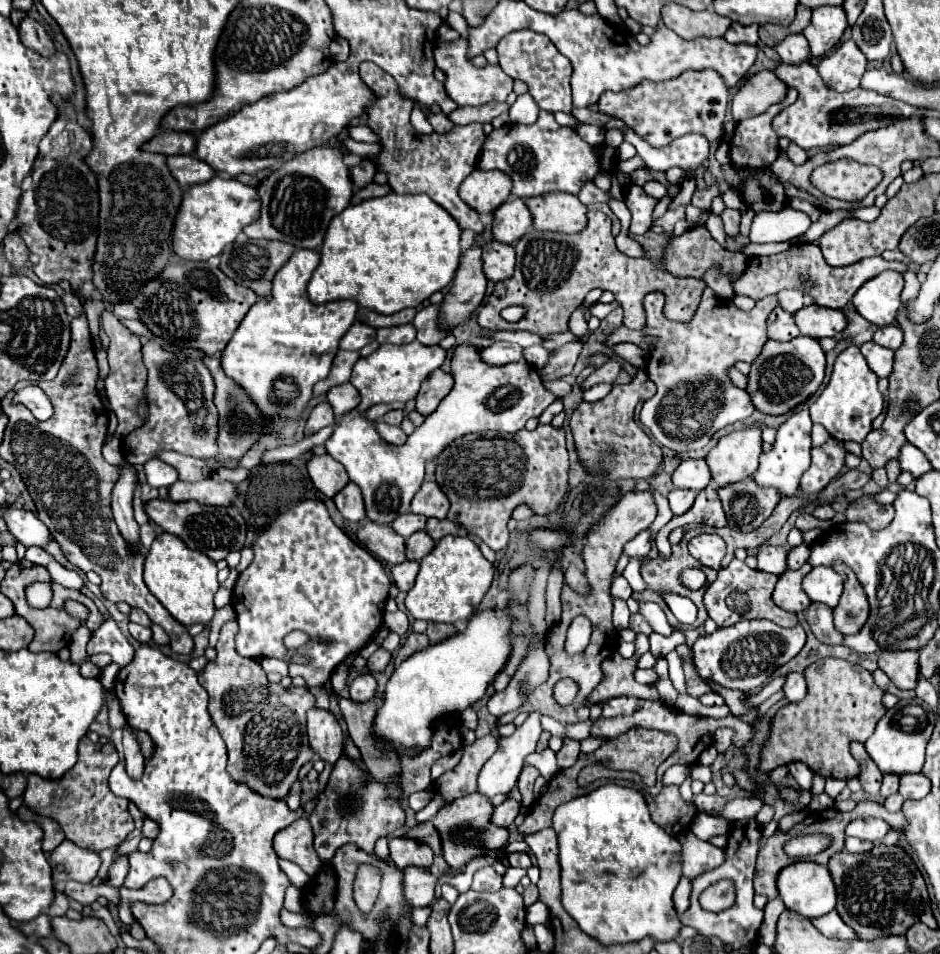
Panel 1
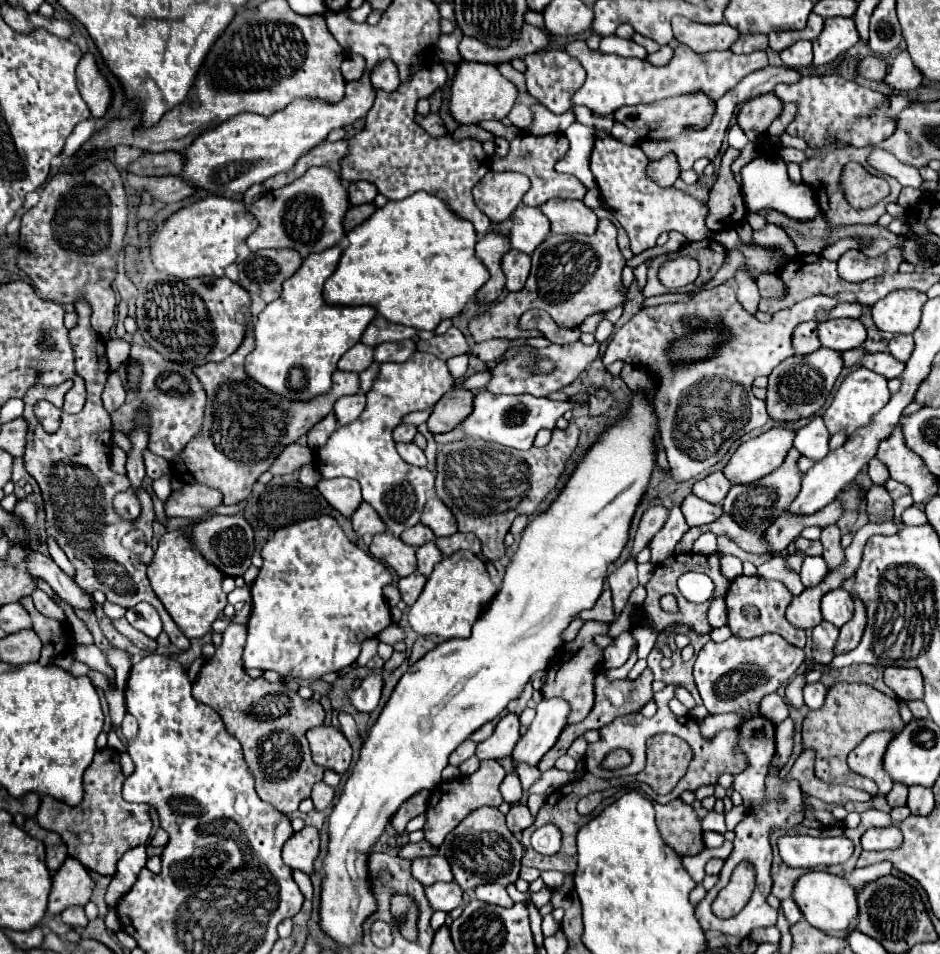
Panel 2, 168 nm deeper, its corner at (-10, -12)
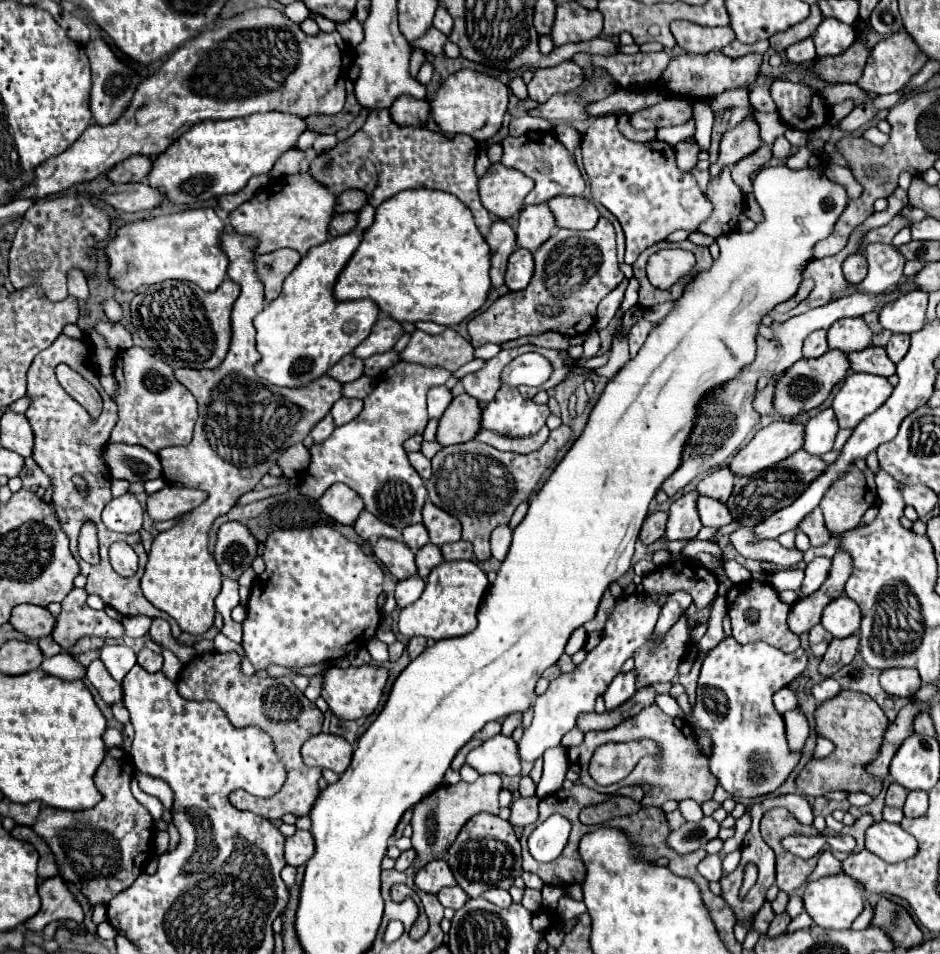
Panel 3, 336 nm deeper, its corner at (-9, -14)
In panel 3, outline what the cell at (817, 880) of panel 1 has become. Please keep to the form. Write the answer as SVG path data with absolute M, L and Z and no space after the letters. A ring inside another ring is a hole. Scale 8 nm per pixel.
M845 872L823 876L815 882L809 882L805 888L805 910L813 918L813 922L821 928L831 928L831 930L847 930L851 928L853 920L863 912L863 894L859 890L859 882Z

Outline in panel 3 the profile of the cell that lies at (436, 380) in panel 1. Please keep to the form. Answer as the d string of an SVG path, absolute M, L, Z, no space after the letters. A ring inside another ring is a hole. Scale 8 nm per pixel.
M461 394L451 400L443 412L437 428L437 442L441 446L465 444L481 430L481 408L473 396Z

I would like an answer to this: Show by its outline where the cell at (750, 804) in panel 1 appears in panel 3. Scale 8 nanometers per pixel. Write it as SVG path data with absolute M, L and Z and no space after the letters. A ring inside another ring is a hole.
M703 818L699 822L685 822L679 830L673 830L667 836L667 846L675 850L679 856L691 854L699 848L705 848L705 844L719 834L719 824L713 818Z

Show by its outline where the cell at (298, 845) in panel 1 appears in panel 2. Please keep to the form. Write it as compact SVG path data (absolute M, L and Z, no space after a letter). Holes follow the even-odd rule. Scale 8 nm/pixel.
M304 826L296 832L282 850L284 864L292 870L302 870L306 874L314 872L314 860L320 852L320 834L314 826Z

